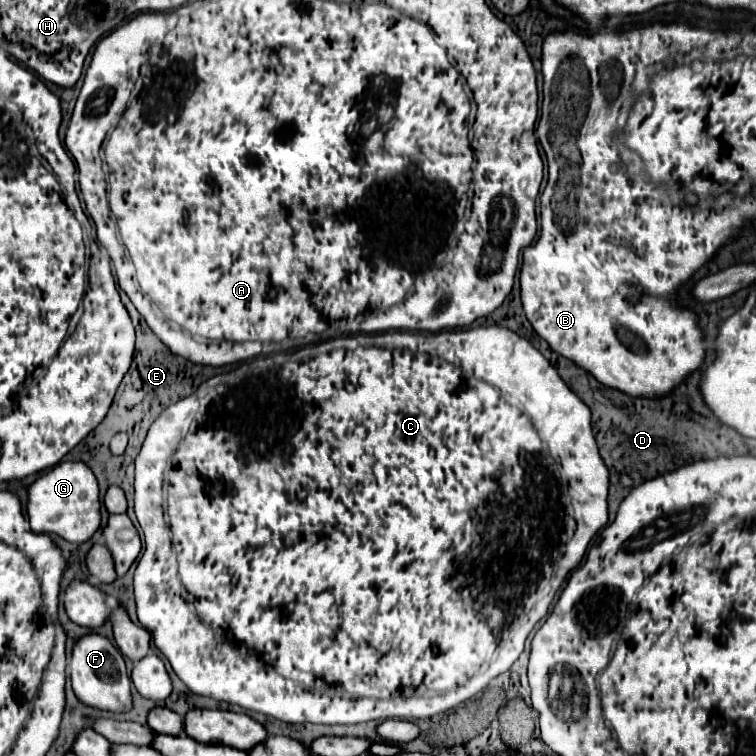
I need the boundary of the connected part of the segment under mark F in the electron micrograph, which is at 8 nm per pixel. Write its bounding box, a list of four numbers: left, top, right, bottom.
[70,634,132,714]

